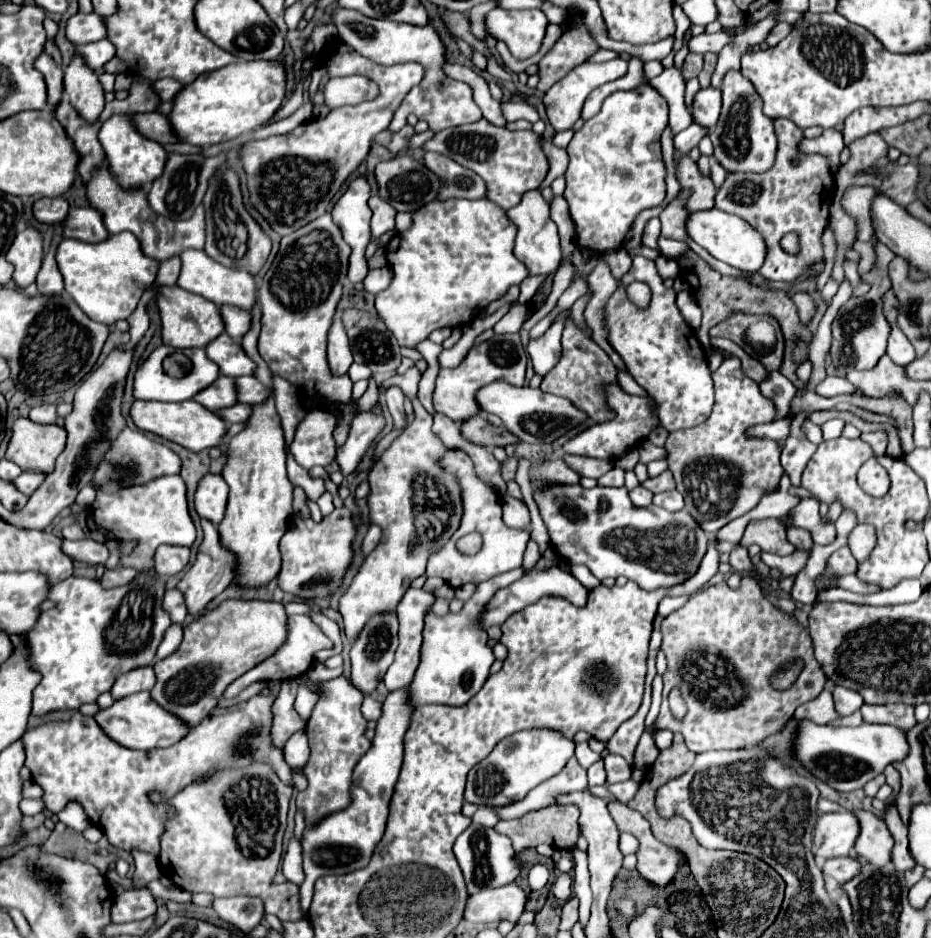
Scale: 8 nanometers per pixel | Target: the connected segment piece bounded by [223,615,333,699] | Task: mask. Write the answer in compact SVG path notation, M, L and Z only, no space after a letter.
M289 615L287 619L287 639L283 643L283 647L279 647L279 651L275 651L275 655L271 655L271 659L265 659L263 663L259 663L259 667L253 667L251 671L247 671L247 675L241 675L239 679L235 679L235 683L231 683L231 687L227 687L227 691L223 693L227 699L237 697L247 685L259 681L259 679L267 679L267 681L283 681L283 679L295 679L303 673L307 673L307 669L313 663L313 657L317 651L321 649L331 649L333 643L329 641L329 637L309 619L309 617L301 617L301 615Z

